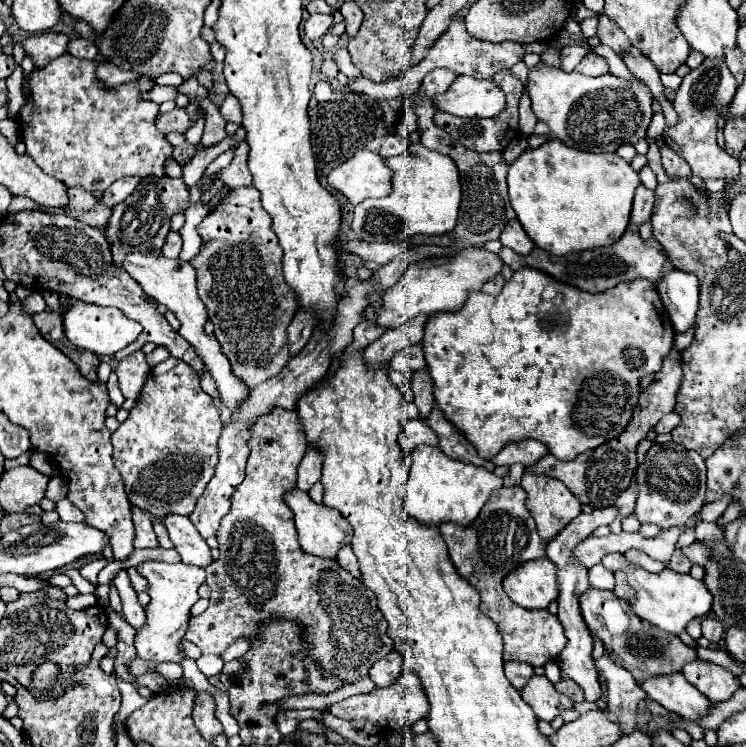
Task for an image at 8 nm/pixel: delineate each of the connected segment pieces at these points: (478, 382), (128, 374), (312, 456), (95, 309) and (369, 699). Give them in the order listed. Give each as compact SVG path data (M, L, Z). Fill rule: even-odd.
M522 267L520 271L514 273L510 281L506 281L502 293L498 297L490 297L482 291L470 293L468 301L464 303L462 309L458 311L442 311L434 313L424 329L424 355L426 355L426 365L430 369L430 375L434 379L434 397L436 405L444 411L448 421L452 421L460 431L464 431L466 439L476 447L476 451L484 459L492 459L506 443L510 441L522 441L522 439L536 439L548 447L548 451L558 457L560 461L572 461L580 453L588 449L596 449L602 443L614 439L624 431L628 421L632 419L632 413L636 409L630 407L630 397L636 401L638 397L638 381L644 375L660 371L662 359L670 353L674 343L674 329L668 319L668 313L664 311L664 305L656 293L656 287L648 279L634 279L628 283L620 283L604 293L584 293L576 287L570 287L568 283L560 283L552 279L550 275L544 275L542 271Z
M134 351L126 359L122 359L116 367L116 375L118 375L118 387L122 395L130 399L138 399L144 387L144 379L148 377L148 365L146 365L144 353Z
M310 447L308 453L304 455L300 467L298 467L298 489L300 491L310 491L312 485L320 479L320 471L322 471L320 453Z
M68 299L68 307L62 313L62 327L66 339L80 347L96 353L98 357L112 357L116 351L124 349L130 345L140 333L140 325L132 319L128 319L124 313L120 313L116 307L98 307L98 305L88 305L78 299Z
M404 669L400 679L396 679L392 685L384 689L376 689L366 695L352 695L336 705L332 705L330 713L340 719L370 719L376 725L380 725L384 731L396 731L402 727L414 725L418 719L426 719L430 711L430 703L426 699L426 693L422 689L420 679L416 677L414 671Z

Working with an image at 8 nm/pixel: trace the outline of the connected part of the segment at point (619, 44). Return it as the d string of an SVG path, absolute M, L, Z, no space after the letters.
M604 13L598 15L598 33L596 33L596 35L600 37L600 41L602 41L604 45L612 47L620 57L624 55L626 47L630 45L630 41L628 41L628 37L624 35L624 31L620 31L620 27L618 27L616 23L612 23Z

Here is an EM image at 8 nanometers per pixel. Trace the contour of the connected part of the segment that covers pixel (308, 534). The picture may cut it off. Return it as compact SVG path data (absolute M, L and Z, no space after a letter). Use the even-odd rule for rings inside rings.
M292 489L288 491L286 495L286 503L288 507L292 509L294 513L294 519L296 519L296 529L298 529L298 535L300 535L300 545L306 553L310 555L318 555L318 557L326 557L326 559L336 559L338 551L346 545L350 545L352 541L352 525L338 513L338 511L332 511L328 507L322 507L322 505L316 505L310 495L304 495L300 493L298 489Z

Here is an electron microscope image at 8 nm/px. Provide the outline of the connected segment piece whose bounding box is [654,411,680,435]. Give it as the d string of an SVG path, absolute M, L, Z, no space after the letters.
M672 411L672 413L664 415L664 417L656 423L654 433L658 433L658 435L662 435L662 433L670 433L674 427L678 427L678 423L680 423L680 419L678 419L678 415Z

